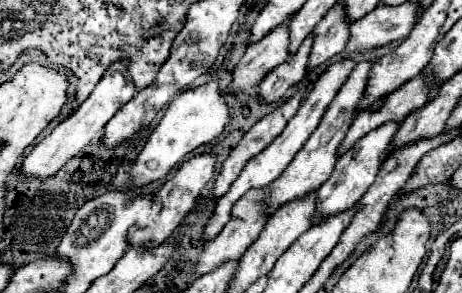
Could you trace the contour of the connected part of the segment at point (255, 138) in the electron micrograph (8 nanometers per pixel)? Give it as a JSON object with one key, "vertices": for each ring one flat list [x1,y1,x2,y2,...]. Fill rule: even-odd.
{"vertices":[[298,92,296,96,292,96,288,102,284,102,282,106,278,106,276,110,272,110,270,114,266,114,262,120,258,120,244,136,242,140,236,144,236,148,230,152,230,156,226,158,226,162,220,168,220,176,216,176,214,180,214,188,212,188,212,200,218,200,220,196,224,196,228,192,228,188,232,186,232,182,238,178,238,174,242,172,242,168,246,166,246,162,250,158,254,158,256,154,260,154,276,136,280,136,280,132,286,128,288,120,298,112,300,106,300,98,302,94]]}

